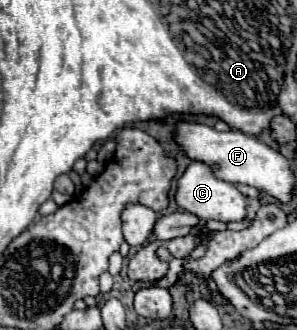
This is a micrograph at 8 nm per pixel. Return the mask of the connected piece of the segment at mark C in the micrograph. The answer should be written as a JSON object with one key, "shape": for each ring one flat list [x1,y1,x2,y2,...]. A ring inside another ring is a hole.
{"shape":[[191,162,189,168,183,172,177,184,177,194,175,194,177,206,199,216,201,220,221,220,221,222,231,222,231,220,245,220,247,218,247,198,229,182,219,180,211,166,205,162]]}

